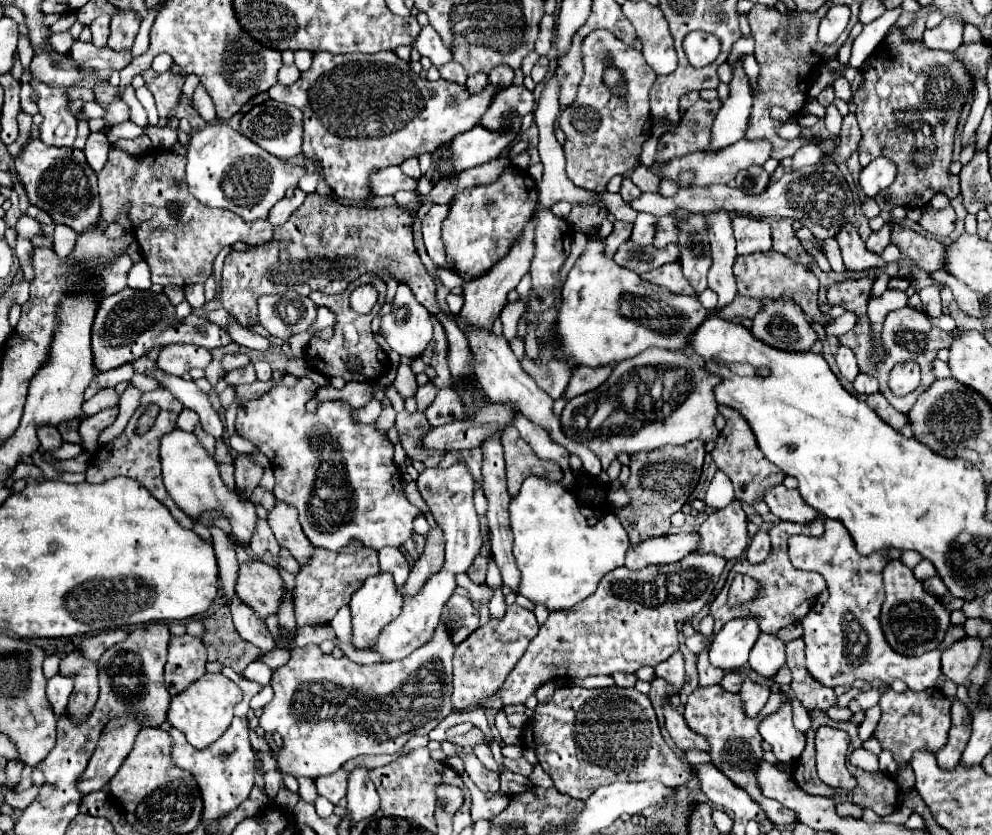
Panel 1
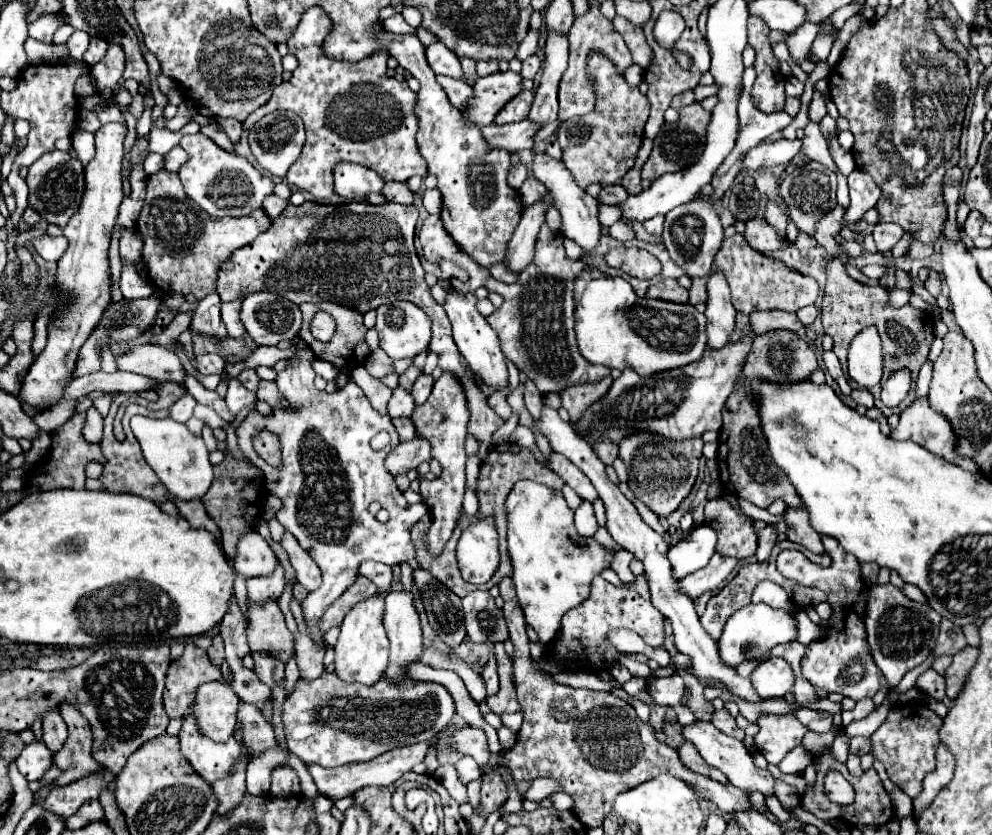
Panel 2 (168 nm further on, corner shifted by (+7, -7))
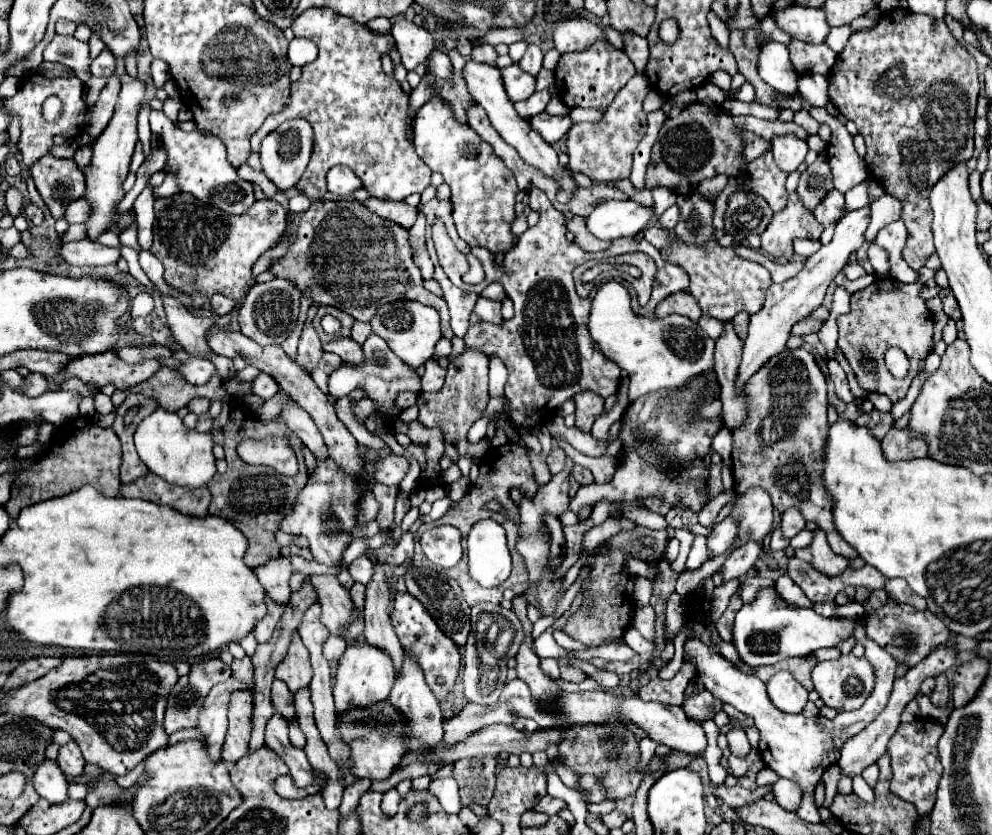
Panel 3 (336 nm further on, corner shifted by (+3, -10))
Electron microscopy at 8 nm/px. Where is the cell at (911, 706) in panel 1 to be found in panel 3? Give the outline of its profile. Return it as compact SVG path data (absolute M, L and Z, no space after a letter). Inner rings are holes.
M918 718L910 724L900 724L888 742L888 756L892 760L892 782L890 792L900 796L906 802L912 802L918 812L930 812L936 800L936 788L942 776L940 758L938 758L938 738L942 736L944 726L932 718Z

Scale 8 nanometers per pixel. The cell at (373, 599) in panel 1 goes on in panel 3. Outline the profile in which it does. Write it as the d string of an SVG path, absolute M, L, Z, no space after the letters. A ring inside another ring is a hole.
M356 638L354 644L350 644L342 654L336 668L336 684L334 684L336 712L344 712L350 706L366 706L372 700L376 702L376 700L388 698L388 692L392 690L394 674L396 670L394 670L392 658L384 650L368 644L362 638Z

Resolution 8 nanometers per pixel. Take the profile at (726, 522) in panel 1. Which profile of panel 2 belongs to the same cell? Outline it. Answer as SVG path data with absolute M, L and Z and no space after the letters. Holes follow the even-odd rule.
M728 499L708 501L704 521L718 533L718 553L736 559L746 559L756 553L758 533L754 519L736 513Z

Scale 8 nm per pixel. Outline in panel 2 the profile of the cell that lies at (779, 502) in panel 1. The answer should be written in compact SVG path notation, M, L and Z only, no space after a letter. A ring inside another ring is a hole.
M786 509L786 525L788 525L788 539L792 543L800 543L806 549L824 555L824 547L820 541L820 533L816 533L812 529L812 525L808 525L808 513L804 513L804 509Z

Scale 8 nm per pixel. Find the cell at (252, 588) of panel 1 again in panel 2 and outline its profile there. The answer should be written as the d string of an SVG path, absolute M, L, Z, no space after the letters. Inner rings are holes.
M248 601L248 627L246 637L252 653L268 653L280 661L294 657L294 637L286 629L284 615L276 601L266 601L266 605L254 605Z

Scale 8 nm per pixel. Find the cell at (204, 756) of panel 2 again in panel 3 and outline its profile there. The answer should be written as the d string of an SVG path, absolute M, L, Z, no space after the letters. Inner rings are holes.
M234 678L222 682L222 684L216 684L202 708L200 708L200 716L198 716L198 730L202 732L202 742L206 746L206 752L210 756L212 762L220 762L222 756L220 756L220 748L222 748L222 742L224 742L224 734L226 734L226 728L228 728L228 718L226 718L226 712L228 712L228 696L230 692L234 690L244 690L246 686Z

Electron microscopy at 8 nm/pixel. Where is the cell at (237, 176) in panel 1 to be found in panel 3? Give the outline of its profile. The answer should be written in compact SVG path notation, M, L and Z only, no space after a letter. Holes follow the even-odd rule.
M160 110L150 112L150 126L152 132L162 136L162 144L168 150L168 168L178 170L178 186L182 192L188 192L198 200L204 200L206 204L212 204L234 216L244 214L256 202L254 184L238 178L236 168L226 158L226 148L220 138L212 134L202 136L198 132L182 132L180 128L172 126L172 122L168 122Z

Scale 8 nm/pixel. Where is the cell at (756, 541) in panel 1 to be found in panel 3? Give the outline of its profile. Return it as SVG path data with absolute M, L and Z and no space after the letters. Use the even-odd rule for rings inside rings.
M790 508L788 512L782 514L782 534L786 538L796 536L800 530L804 530L806 520L800 518L800 512L796 512L796 508Z

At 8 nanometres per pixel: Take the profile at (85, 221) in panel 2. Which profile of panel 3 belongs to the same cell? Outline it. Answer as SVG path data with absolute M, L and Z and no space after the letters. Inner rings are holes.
M128 74L122 76L120 80L122 80L122 90L120 90L120 98L118 98L114 116L108 122L106 130L92 144L92 160L84 168L84 176L86 176L84 198L90 204L90 216L86 220L86 238L88 240L98 240L98 236L104 234L108 230L108 226L114 222L118 204L124 198L122 184L128 176L130 158L132 158L132 152L134 152L134 144L138 140L136 116L138 116L142 100L144 100L144 82L140 78L132 78Z

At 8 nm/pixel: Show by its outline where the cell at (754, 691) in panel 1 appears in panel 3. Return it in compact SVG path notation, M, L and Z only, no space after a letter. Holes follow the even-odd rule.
M730 728L726 738L728 738L728 748L732 754L746 756L750 752L750 742L748 742L746 732L742 728Z

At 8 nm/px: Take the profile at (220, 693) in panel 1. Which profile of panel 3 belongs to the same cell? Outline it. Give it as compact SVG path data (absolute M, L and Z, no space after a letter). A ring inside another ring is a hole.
M236 690L230 694L228 732L222 746L226 762L238 762L248 752L248 732L252 730L252 692Z

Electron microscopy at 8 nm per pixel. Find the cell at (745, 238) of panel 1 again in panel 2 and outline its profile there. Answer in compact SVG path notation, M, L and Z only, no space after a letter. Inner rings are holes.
M758 217L746 223L746 241L752 249L760 253L778 251L790 243L786 237L780 237L778 231L772 229L772 225L768 225L766 219L758 219Z

